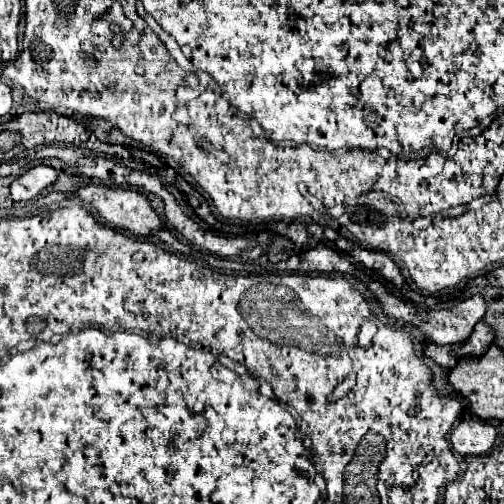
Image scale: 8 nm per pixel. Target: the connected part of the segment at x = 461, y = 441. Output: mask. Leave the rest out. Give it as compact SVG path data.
M473 418L459 422L453 428L449 440L455 452L463 456L471 456L471 454L487 454L493 448L495 438L497 438L495 426L491 426L481 418Z

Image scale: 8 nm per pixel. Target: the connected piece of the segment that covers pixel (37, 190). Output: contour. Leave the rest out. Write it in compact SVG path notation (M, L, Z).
M35 166L27 170L21 178L11 182L11 198L13 200L31 200L41 194L47 186L51 186L57 178L57 170L51 166Z

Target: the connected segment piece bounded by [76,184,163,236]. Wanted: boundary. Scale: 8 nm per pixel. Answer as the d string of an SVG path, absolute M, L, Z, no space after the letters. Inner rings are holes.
M87 184L80 187L76 194L81 200L89 202L107 224L117 226L121 230L127 230L135 236L149 236L149 234L163 228L161 216L153 210L147 196L143 196L137 190L121 190L121 188L107 188L105 185Z

